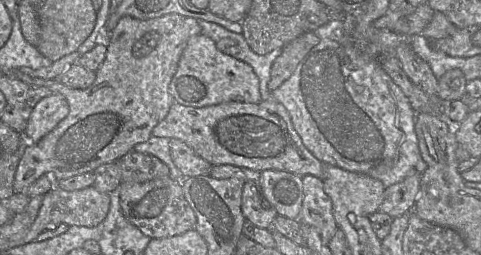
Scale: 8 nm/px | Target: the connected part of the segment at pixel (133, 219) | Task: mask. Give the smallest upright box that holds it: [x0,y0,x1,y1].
[118,176,196,239]

